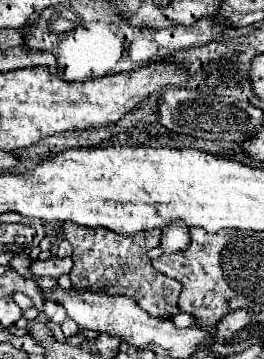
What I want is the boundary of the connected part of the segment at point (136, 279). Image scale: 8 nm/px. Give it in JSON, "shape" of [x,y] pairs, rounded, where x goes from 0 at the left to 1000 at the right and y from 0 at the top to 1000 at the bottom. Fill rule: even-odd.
{"shape":[[[273,616],[235,627],[242,660],[273,677],[273,727],[280,744],[265,755],[273,799],[295,811],[394,811],[417,822],[485,822],[515,833],[515,844],[576,877],[652,877],[674,872],[674,822],[682,788],[606,755],[591,755],[561,721],[561,699],[606,682],[606,638],[538,643],[508,660],[462,660],[447,649],[417,649],[409,638],[341,638],[280,627]]]}

